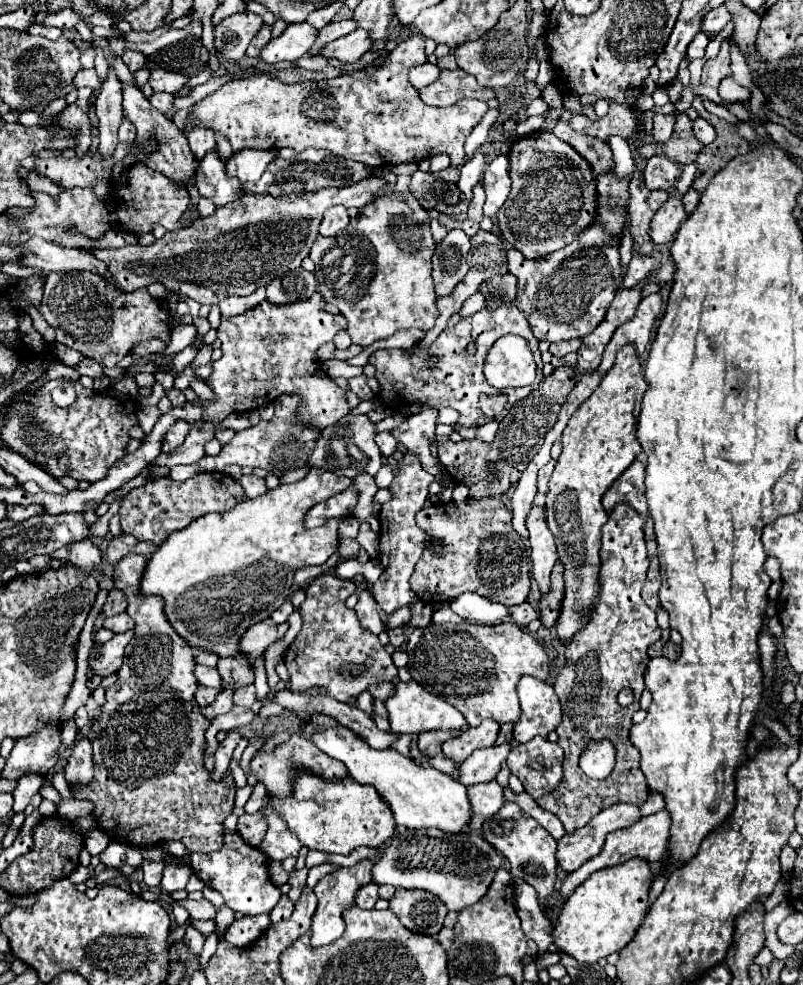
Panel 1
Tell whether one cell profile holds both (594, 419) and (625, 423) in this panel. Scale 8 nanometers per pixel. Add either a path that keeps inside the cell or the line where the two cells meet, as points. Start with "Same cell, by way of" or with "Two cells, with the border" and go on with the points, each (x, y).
Same cell, by way of (610, 428)

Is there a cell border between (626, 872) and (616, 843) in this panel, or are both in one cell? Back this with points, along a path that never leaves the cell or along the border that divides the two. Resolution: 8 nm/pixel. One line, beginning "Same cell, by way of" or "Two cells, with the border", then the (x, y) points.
Two cells, with the border (575, 889), (586, 879), (589, 879), (596, 871), (625, 863), (628, 859), (632, 859), (632, 857), (643, 857), (654, 866)

